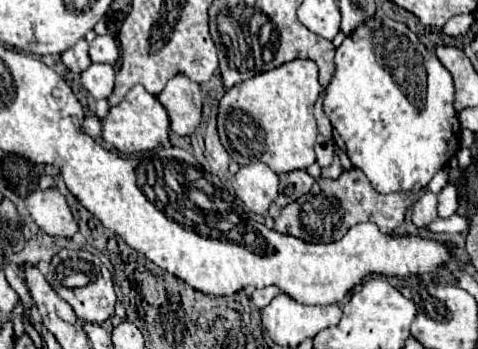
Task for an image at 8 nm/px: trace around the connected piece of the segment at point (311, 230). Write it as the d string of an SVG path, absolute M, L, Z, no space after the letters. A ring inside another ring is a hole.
M352 167L338 179L318 179L314 187L302 195L302 199L296 199L282 209L280 217L274 221L274 229L278 233L306 239L308 243L332 243L342 239L352 225L370 219L382 231L394 233L394 229L404 223L404 213L412 203L414 195L410 191L400 191L394 195L382 195L374 191L362 169Z

